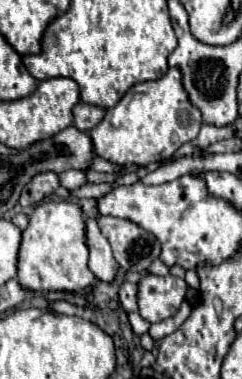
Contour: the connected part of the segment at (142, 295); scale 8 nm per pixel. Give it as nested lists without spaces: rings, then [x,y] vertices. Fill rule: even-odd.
[[[149,275],[139,281],[139,315],[149,323],[173,317],[187,295],[185,279]]]

